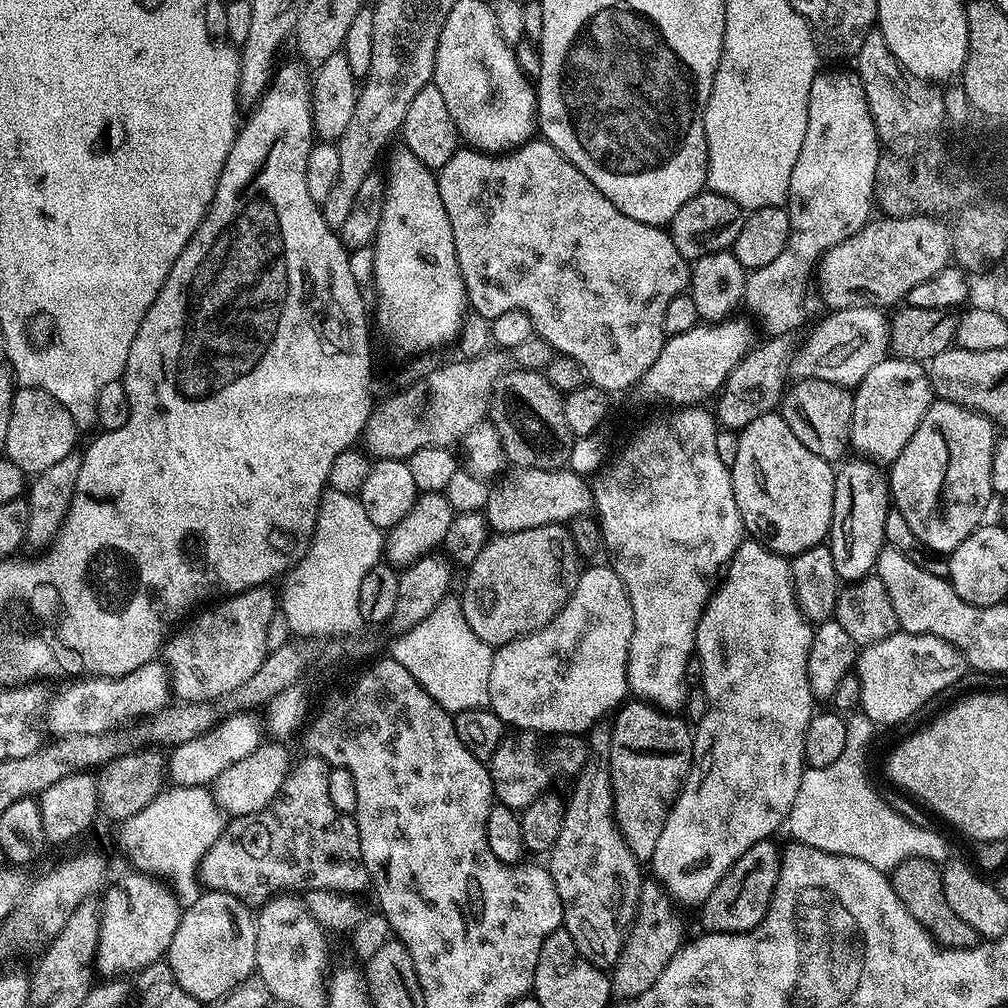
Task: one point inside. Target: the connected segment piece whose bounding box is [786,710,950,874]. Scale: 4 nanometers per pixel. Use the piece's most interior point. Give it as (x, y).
(836, 810)

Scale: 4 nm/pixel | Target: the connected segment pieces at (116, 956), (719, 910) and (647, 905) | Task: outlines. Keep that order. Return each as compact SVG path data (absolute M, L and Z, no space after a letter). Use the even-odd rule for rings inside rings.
M129 873L117 884L109 883L103 893L95 971L104 978L120 978L163 961L170 942L174 942L174 930L178 930L182 909L175 891L155 875Z
M771 839L758 842L734 862L734 866L714 886L710 898L706 898L702 905L704 911L704 928L709 932L750 932L757 928L762 918L768 912L774 890L778 886L780 877L780 863L782 852L772 845Z
M648 878L640 886L640 905L636 911L636 923L628 932L622 954L616 967L611 969L613 997L621 1001L633 1000L638 994L650 990L654 982L658 982L658 974L666 970L670 958L685 943L684 920L680 917L681 909L671 893L655 878ZM677 908L677 909L676 909ZM620 996L620 997L619 997Z

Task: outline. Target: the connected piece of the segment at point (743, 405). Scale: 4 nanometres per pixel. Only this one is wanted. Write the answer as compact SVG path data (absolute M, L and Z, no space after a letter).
M795 332L775 333L776 336L753 347L752 351L744 356L738 367L728 376L720 395L715 401L714 415L717 425L725 431L739 432L754 419L762 414L775 411L783 401L790 379L790 370L794 368L798 349L801 347L802 338Z

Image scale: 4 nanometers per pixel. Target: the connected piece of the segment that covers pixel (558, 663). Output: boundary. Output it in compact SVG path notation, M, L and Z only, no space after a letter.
M611 566L583 569L572 596L550 623L493 651L488 708L512 730L587 733L607 712L615 713L629 695L628 651L633 634L632 607L622 578Z

